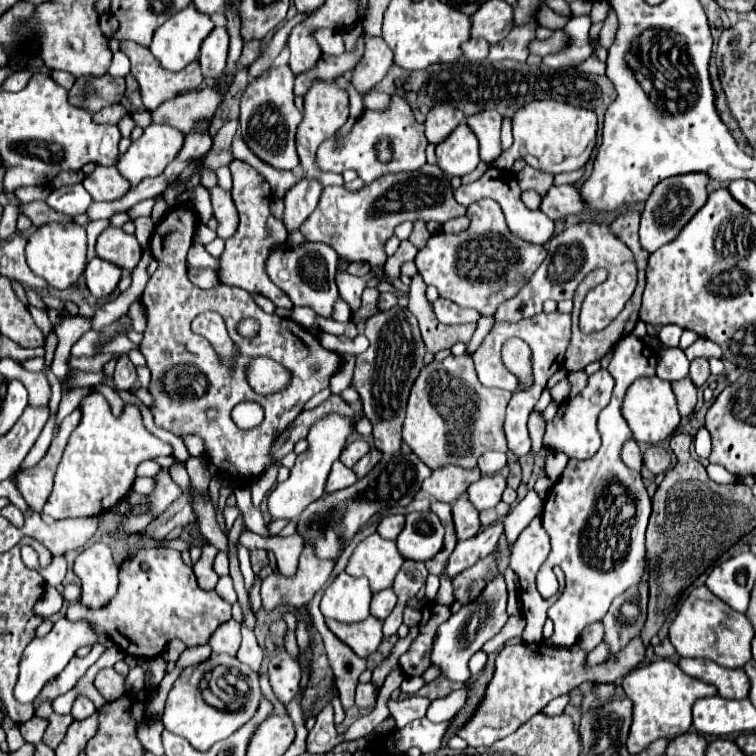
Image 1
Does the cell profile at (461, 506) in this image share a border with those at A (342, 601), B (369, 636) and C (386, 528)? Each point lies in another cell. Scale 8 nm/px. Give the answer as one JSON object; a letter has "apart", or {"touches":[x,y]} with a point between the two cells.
{"A":"apart","B":"apart","C":"apart"}

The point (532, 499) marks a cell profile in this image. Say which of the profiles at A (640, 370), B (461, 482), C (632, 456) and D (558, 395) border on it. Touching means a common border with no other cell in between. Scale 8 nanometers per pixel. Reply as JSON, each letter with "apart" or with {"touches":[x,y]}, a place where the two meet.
{"A":{"touches":[541,508]},"B":"apart","C":"apart","D":"apart"}

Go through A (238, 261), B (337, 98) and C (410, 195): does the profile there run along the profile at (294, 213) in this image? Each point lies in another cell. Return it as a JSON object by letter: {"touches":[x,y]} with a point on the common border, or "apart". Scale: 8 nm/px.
{"A":{"touches":[284,226]},"B":{"touches":[313,179]},"C":{"touches":[314,208]}}

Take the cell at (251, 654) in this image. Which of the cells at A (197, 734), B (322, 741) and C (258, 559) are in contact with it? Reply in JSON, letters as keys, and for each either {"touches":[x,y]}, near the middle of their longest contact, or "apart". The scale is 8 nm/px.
{"A":{"touches":[250,668]},"B":"apart","C":"apart"}

